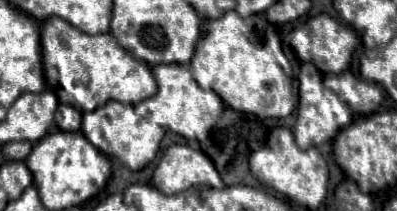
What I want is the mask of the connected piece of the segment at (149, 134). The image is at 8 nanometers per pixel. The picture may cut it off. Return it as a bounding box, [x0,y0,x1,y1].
[81,101,165,171]

